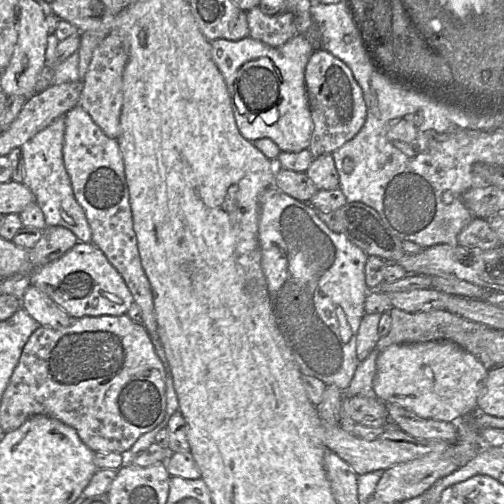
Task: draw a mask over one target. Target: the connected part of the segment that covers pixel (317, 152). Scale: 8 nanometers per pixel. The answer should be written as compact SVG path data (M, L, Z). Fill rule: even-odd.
M324 49L315 50L310 56L305 69L305 84L312 119L308 150L316 158L333 153L359 132L366 119L366 104L351 69Z

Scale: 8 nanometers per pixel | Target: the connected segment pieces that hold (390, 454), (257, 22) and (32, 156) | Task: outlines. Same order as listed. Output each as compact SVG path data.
M324 425L324 442L328 450L347 462L359 476L376 470L386 470L393 465L421 458L431 453L442 453L453 443L441 440L416 439L398 427L385 430L375 440L365 440L346 432L340 425Z
M259 7L247 11L249 37L271 47L279 47L297 35L294 16L286 12L278 16L264 14Z
M60 116L20 147L24 157L23 183L34 194L35 202L44 213L46 226L65 227L72 231L80 242L91 243L89 222L84 209L75 198L71 178L64 164L65 127L65 116Z

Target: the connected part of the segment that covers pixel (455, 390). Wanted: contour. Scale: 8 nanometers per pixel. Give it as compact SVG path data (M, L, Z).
M449 340L393 344L378 353L372 388L375 396L386 404L399 405L423 418L457 422L477 410L487 371L475 356Z

